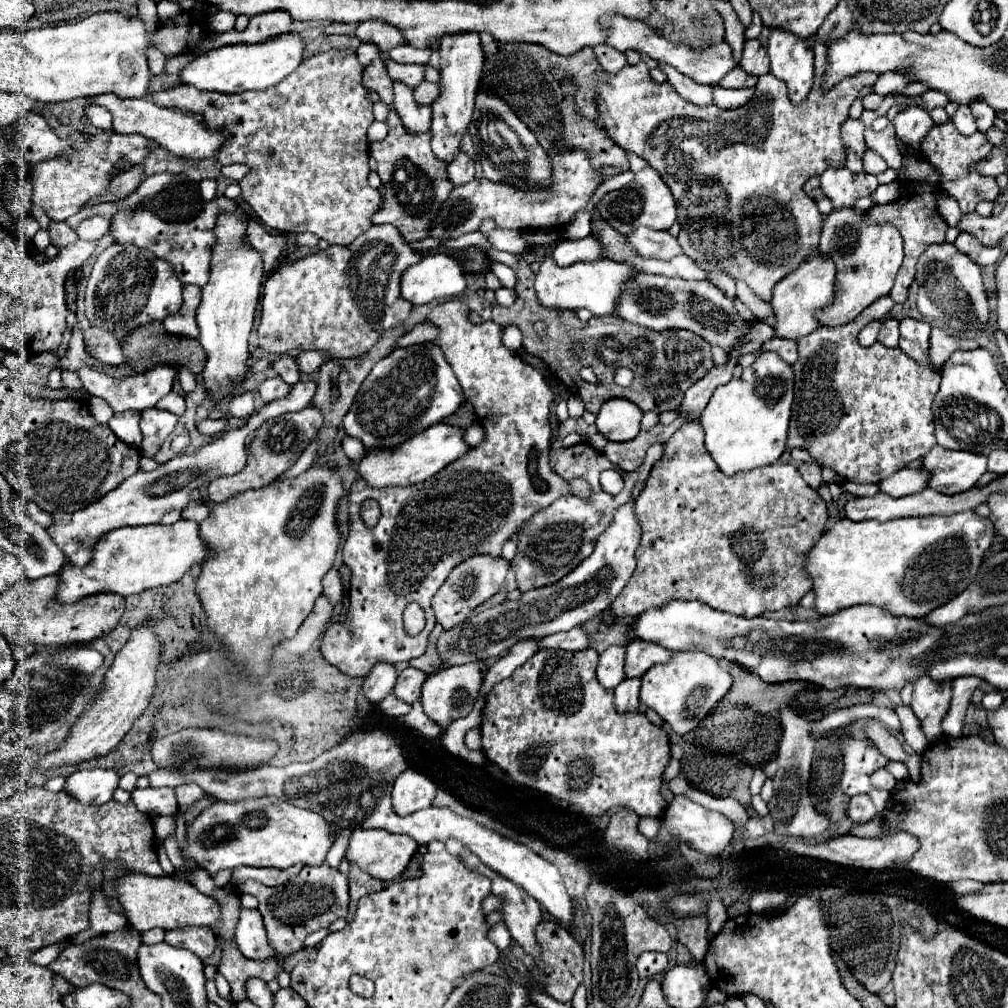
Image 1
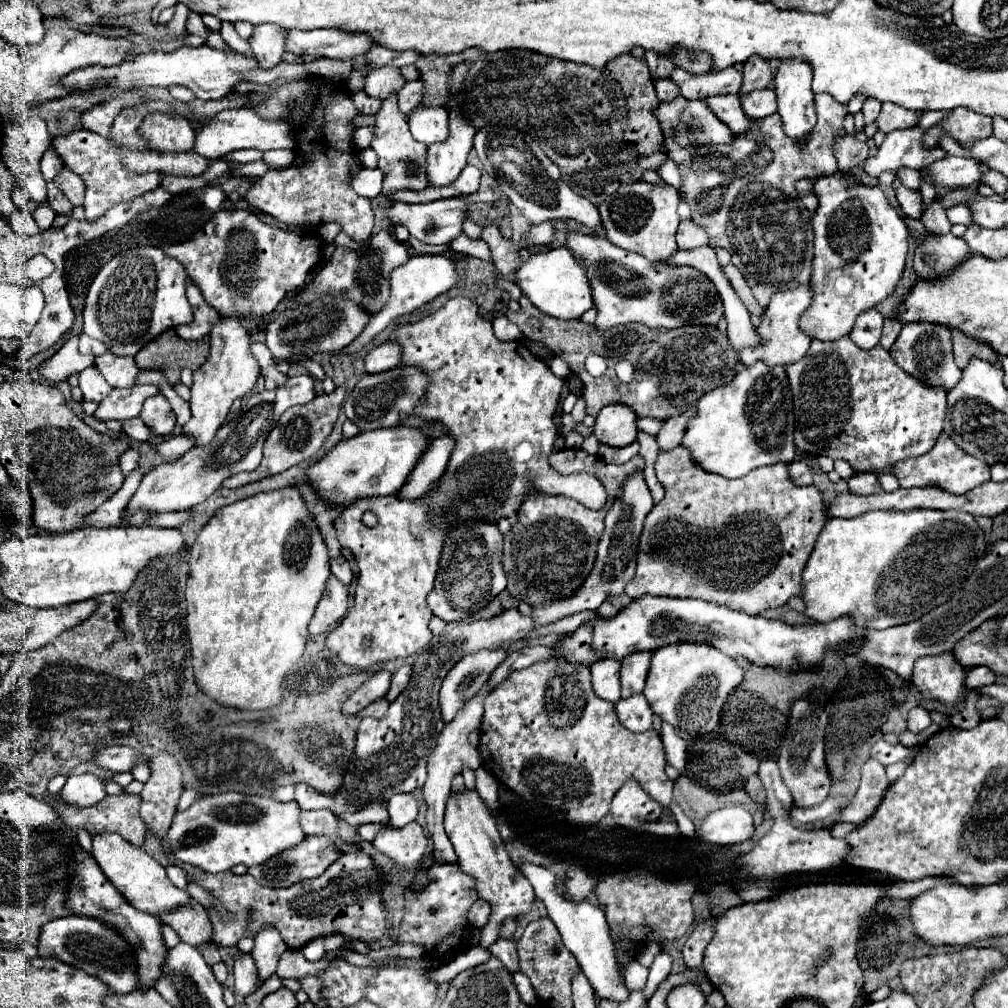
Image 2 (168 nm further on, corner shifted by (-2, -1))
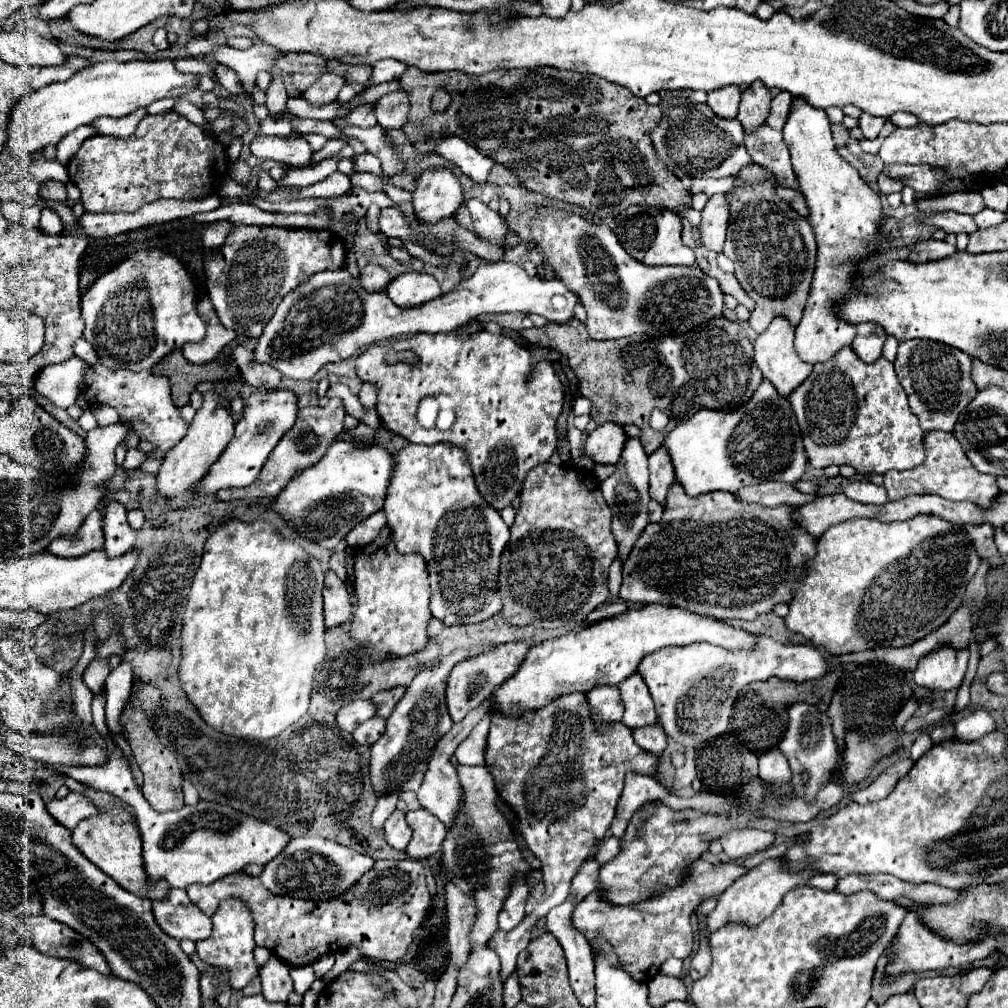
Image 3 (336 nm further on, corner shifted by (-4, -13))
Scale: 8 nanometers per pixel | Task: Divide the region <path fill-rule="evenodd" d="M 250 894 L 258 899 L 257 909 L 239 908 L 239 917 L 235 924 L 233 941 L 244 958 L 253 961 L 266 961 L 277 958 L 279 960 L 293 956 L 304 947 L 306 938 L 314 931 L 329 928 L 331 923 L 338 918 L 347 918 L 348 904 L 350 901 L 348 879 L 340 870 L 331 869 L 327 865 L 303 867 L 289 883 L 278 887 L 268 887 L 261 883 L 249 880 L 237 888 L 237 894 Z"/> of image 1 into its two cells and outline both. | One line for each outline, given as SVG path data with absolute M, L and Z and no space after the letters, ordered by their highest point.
M327 865L303 867L289 883L278 887L268 887L249 880L237 888L237 894L250 894L258 899L257 910L262 914L275 958L282 960L293 956L304 947L306 938L314 931L329 928L338 918L347 918L350 901L348 879L340 870Z
M239 908L233 941L244 958L253 961L275 958L270 944L267 943L262 914L257 909Z

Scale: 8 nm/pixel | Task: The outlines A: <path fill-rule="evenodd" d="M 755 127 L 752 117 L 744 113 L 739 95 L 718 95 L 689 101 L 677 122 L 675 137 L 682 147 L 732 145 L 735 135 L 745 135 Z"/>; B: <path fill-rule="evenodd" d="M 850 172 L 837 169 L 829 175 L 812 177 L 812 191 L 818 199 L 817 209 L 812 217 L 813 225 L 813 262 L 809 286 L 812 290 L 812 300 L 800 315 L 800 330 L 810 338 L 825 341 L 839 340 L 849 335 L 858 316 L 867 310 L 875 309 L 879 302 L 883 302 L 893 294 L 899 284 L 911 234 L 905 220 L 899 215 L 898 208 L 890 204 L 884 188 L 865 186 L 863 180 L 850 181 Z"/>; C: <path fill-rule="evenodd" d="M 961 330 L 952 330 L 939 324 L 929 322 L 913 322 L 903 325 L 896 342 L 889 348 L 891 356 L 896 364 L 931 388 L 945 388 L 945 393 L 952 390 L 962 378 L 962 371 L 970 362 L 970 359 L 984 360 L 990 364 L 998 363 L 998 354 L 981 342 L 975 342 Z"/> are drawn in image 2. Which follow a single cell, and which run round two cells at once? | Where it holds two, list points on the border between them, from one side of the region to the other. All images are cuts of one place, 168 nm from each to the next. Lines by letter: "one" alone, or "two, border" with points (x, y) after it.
A: two, border (705, 99), (713, 112), (735, 134)
B: one
C: two, border (951, 329), (954, 361), (962, 369)

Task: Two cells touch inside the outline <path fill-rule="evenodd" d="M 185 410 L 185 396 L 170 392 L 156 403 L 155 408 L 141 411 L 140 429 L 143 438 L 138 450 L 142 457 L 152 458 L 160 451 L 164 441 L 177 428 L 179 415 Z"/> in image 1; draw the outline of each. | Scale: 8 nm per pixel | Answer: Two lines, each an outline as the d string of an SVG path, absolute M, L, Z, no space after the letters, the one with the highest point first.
M170 392L161 401L156 403L155 409L170 411L170 413L174 413L176 416L182 415L186 410L185 396Z
M148 408L141 411L140 417L143 438L138 450L142 457L152 458L160 451L160 447L164 445L164 441L172 431L177 428L179 416L170 411Z

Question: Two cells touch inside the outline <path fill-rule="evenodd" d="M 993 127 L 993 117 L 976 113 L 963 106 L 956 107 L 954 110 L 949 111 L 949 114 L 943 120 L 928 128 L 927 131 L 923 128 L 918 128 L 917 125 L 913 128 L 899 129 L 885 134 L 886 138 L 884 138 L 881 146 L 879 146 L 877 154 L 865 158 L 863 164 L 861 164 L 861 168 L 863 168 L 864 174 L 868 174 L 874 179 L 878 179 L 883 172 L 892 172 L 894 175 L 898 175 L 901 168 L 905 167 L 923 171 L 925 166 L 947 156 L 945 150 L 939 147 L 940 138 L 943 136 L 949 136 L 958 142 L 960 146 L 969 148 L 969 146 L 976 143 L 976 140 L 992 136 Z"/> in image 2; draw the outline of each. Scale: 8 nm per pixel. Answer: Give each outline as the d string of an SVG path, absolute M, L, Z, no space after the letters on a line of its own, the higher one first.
M960 106L949 111L938 124L928 128L921 144L924 148L935 149L940 146L940 138L949 136L960 146L969 148L976 140L992 136L993 127L993 117Z
M914 126L913 128L899 129L885 134L877 154L863 160L861 168L864 174L878 179L883 172L892 172L898 175L901 168L910 168L923 171L925 166L933 161L947 156L940 147L935 149L924 148L921 141L925 130Z

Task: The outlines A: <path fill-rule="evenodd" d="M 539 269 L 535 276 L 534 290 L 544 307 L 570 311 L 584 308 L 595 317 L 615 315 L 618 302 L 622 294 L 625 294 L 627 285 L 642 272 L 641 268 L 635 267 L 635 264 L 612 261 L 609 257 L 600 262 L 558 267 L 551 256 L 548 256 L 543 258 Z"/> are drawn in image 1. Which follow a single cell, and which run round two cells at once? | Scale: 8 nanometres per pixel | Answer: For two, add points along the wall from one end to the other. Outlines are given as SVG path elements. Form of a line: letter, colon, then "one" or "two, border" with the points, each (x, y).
A: one

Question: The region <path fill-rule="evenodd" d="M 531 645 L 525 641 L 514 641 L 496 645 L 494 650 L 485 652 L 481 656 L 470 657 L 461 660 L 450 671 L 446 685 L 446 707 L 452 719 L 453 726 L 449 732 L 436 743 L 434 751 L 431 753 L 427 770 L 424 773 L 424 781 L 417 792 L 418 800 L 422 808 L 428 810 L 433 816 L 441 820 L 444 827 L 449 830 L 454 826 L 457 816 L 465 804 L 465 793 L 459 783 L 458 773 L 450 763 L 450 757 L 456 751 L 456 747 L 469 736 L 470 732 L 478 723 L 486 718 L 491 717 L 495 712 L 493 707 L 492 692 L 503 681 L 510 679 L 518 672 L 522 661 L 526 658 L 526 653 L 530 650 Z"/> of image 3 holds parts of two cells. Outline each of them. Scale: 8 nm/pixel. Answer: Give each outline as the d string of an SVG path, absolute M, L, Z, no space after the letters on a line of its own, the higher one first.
M525 641L508 642L496 645L494 650L485 652L481 656L458 662L450 671L446 685L446 707L453 724L463 720L470 710L480 706L486 698L491 697L492 692L501 686L503 681L514 676L530 648L531 645Z
M488 697L480 706L470 710L463 720L453 724L452 729L436 743L434 751L431 753L427 770L424 773L424 781L422 781L420 790L417 792L417 797L422 808L428 810L433 816L437 816L438 820L441 820L447 830L454 826L460 809L465 804L465 793L463 793L463 788L461 788L461 784L459 783L458 773L450 763L450 757L456 751L456 747L469 736L478 723L483 718L486 718L486 716L491 717L494 712L493 697Z

